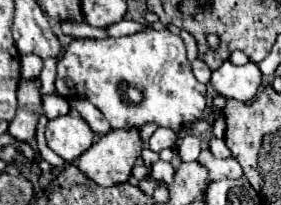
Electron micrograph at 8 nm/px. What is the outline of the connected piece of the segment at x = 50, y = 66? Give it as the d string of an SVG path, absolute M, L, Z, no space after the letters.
M46 58L46 60L44 60L44 68L42 68L42 74L40 74L40 82L42 82L40 92L42 92L42 94L54 94L56 64L58 64L58 58Z

